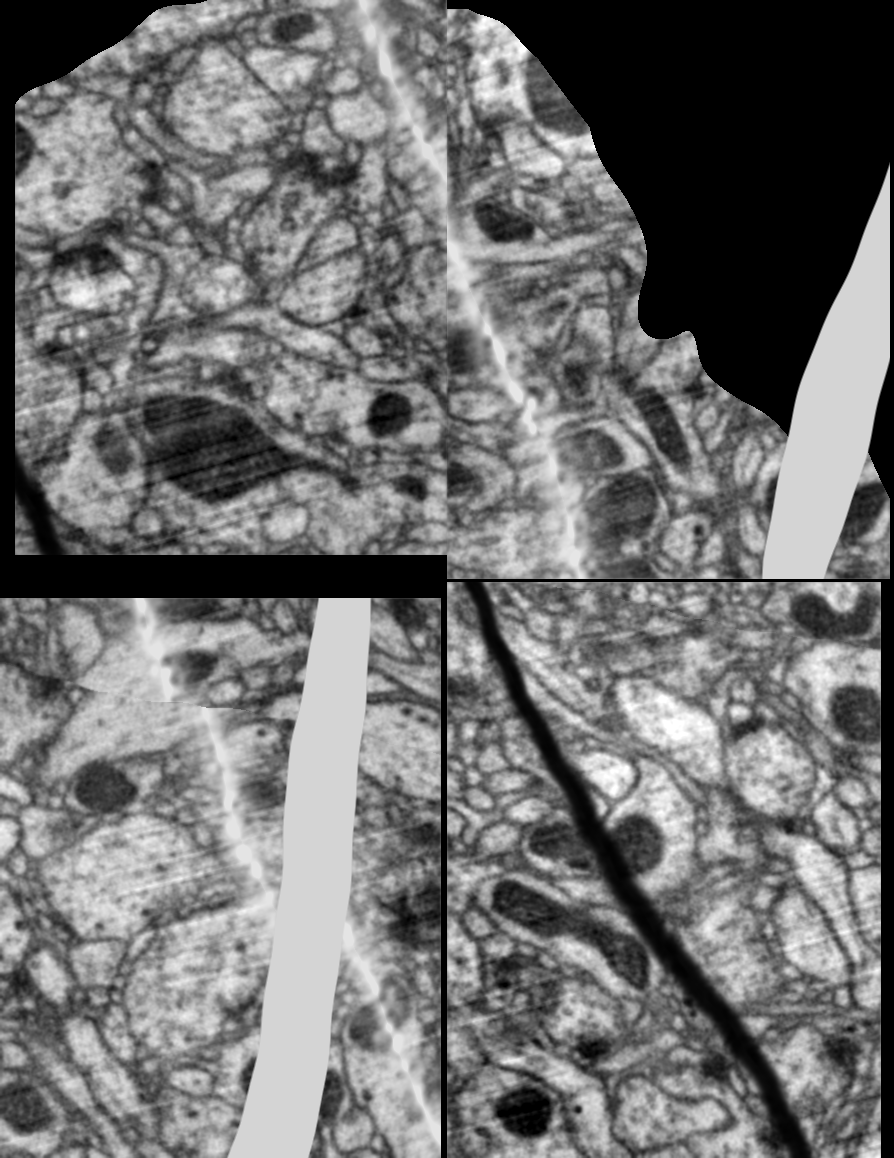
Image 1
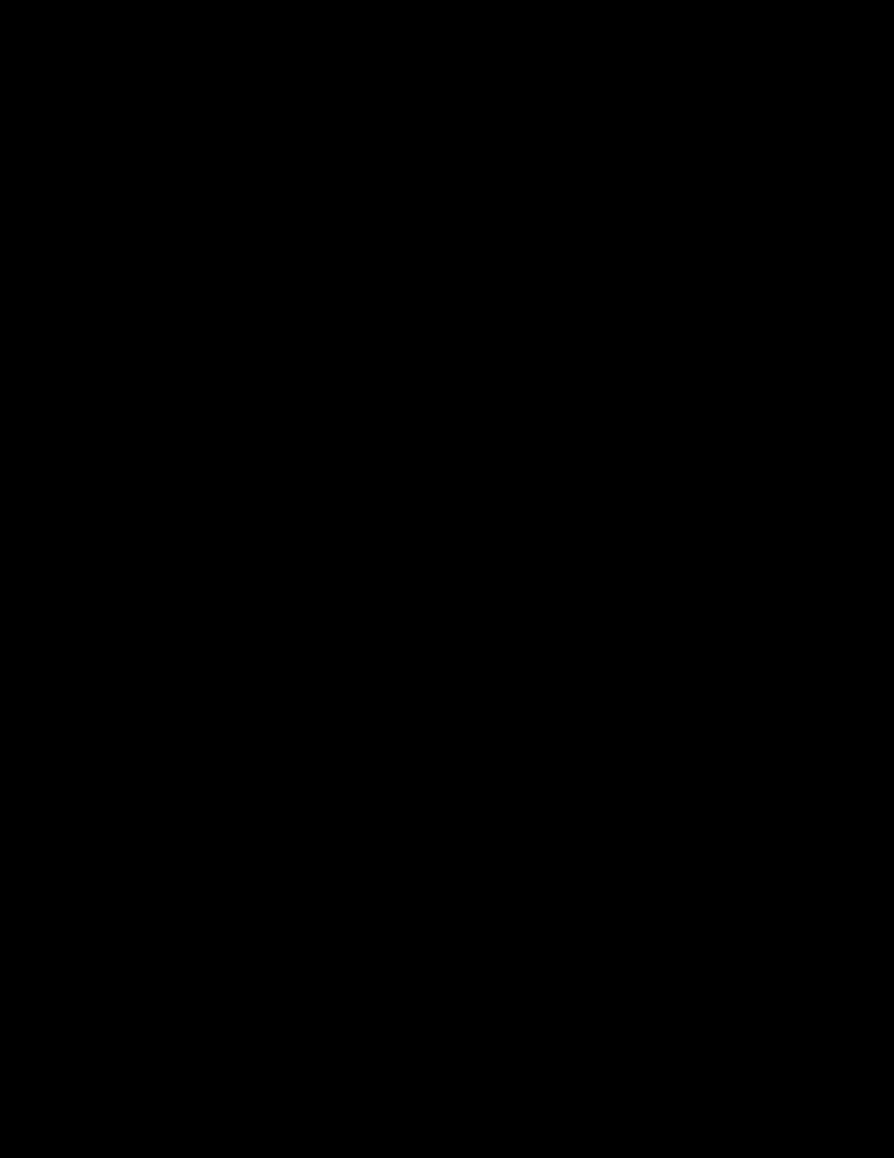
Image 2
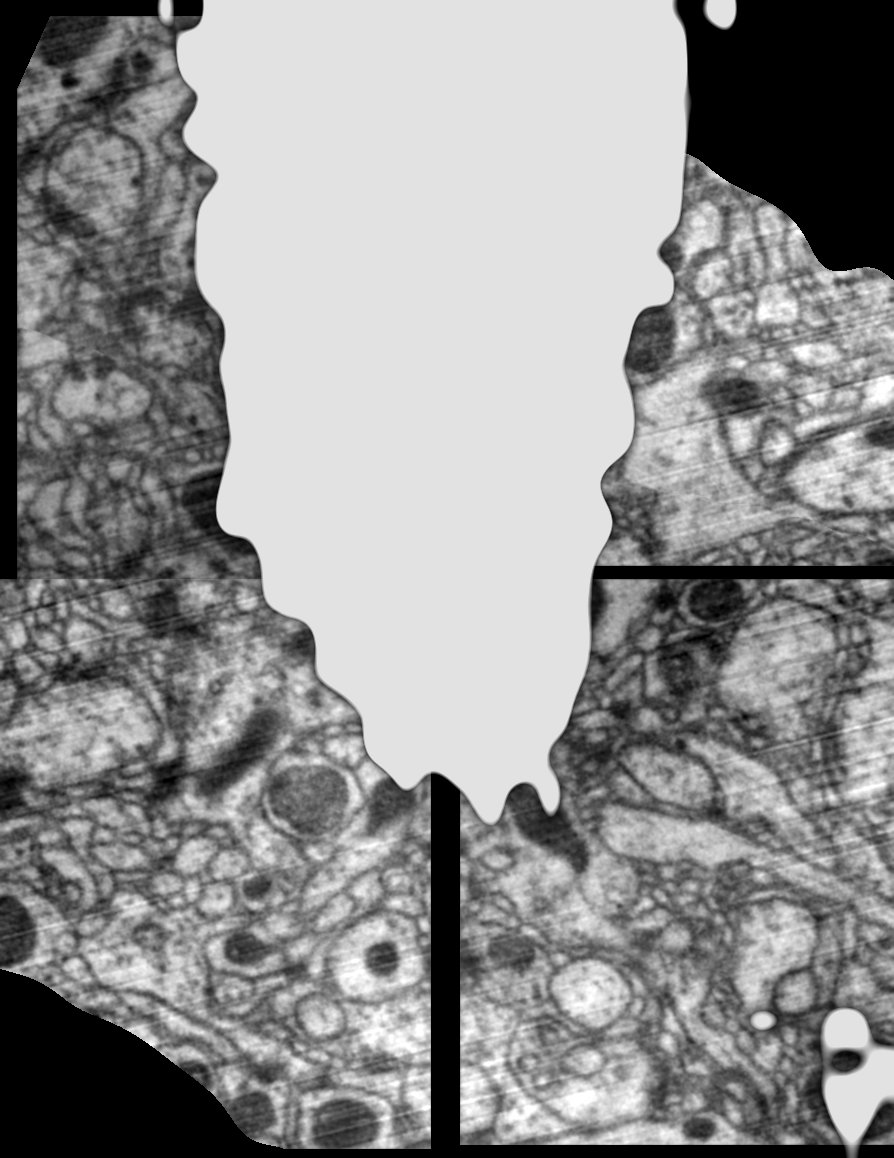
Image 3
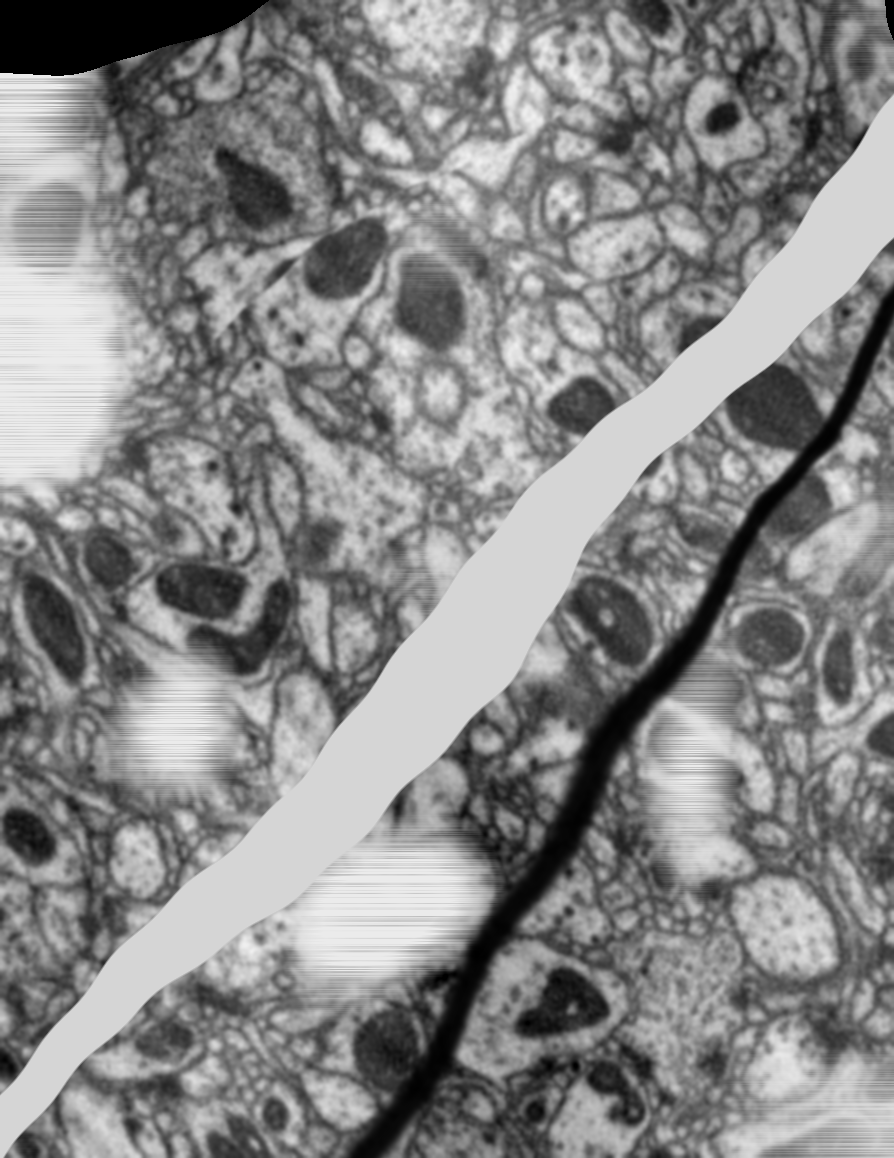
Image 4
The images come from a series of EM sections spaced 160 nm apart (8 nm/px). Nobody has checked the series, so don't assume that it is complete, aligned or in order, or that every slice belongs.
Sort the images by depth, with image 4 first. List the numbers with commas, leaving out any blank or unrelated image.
4, 1, 3

